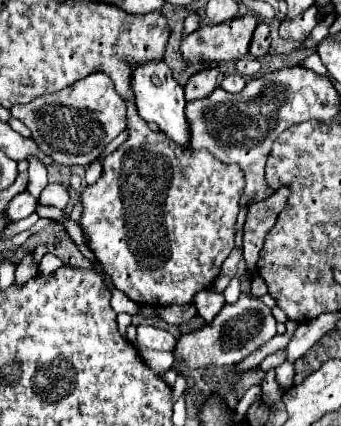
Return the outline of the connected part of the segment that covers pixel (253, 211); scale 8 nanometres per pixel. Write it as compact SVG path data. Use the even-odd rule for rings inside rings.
M279 188L267 200L255 202L247 210L247 222L243 230L243 258L247 266L257 264L265 234L275 226L281 208L285 208L289 192L291 192L289 188Z

